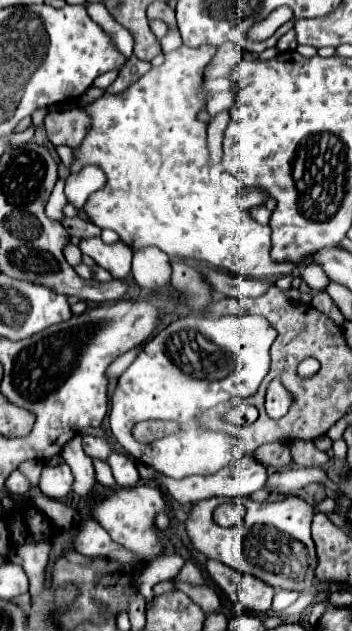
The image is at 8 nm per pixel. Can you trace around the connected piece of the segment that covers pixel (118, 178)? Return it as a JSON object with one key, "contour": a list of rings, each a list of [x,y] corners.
{"contour":[[[182,44],[166,54],[162,66],[140,76],[140,80],[128,86],[122,94],[104,92],[86,106],[78,102],[74,104],[90,116],[90,128],[82,144],[72,148],[74,160],[70,164],[70,174],[80,172],[80,168],[86,164],[100,166],[100,170],[106,174],[104,188],[90,194],[82,210],[98,228],[118,232],[120,242],[132,252],[156,246],[168,256],[198,260],[240,276],[275,280],[291,275],[294,272],[292,264],[276,264],[270,258],[270,228],[258,224],[250,212],[240,206],[238,192],[243,187],[242,182],[226,172],[221,173],[222,160],[218,164],[210,160],[208,144],[206,146],[206,122],[200,122],[196,116],[206,108],[206,92],[202,102],[200,90],[206,80],[204,68],[210,64],[212,54],[216,54],[216,48],[212,46],[188,48]]]}

